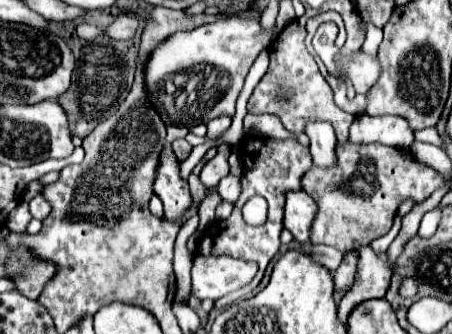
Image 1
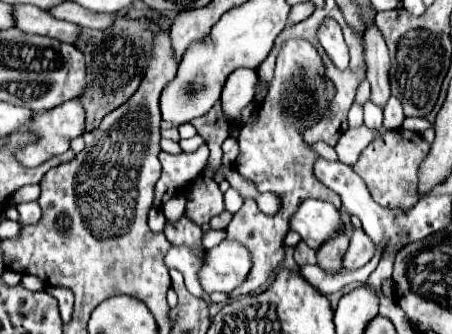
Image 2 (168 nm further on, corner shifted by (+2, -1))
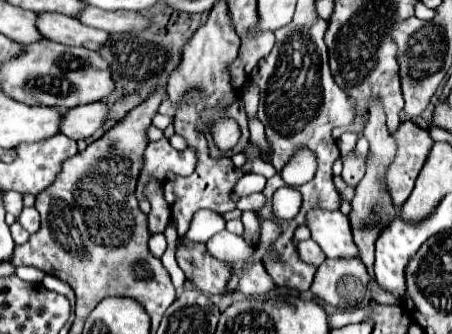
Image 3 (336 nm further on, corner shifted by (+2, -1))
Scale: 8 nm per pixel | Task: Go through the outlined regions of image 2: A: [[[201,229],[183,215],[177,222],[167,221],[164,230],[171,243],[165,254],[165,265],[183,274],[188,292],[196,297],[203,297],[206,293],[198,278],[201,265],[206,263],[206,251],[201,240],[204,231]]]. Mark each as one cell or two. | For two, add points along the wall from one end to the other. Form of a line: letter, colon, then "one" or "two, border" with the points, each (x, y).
A: two, border (171, 245), (187, 245), (203, 263)

